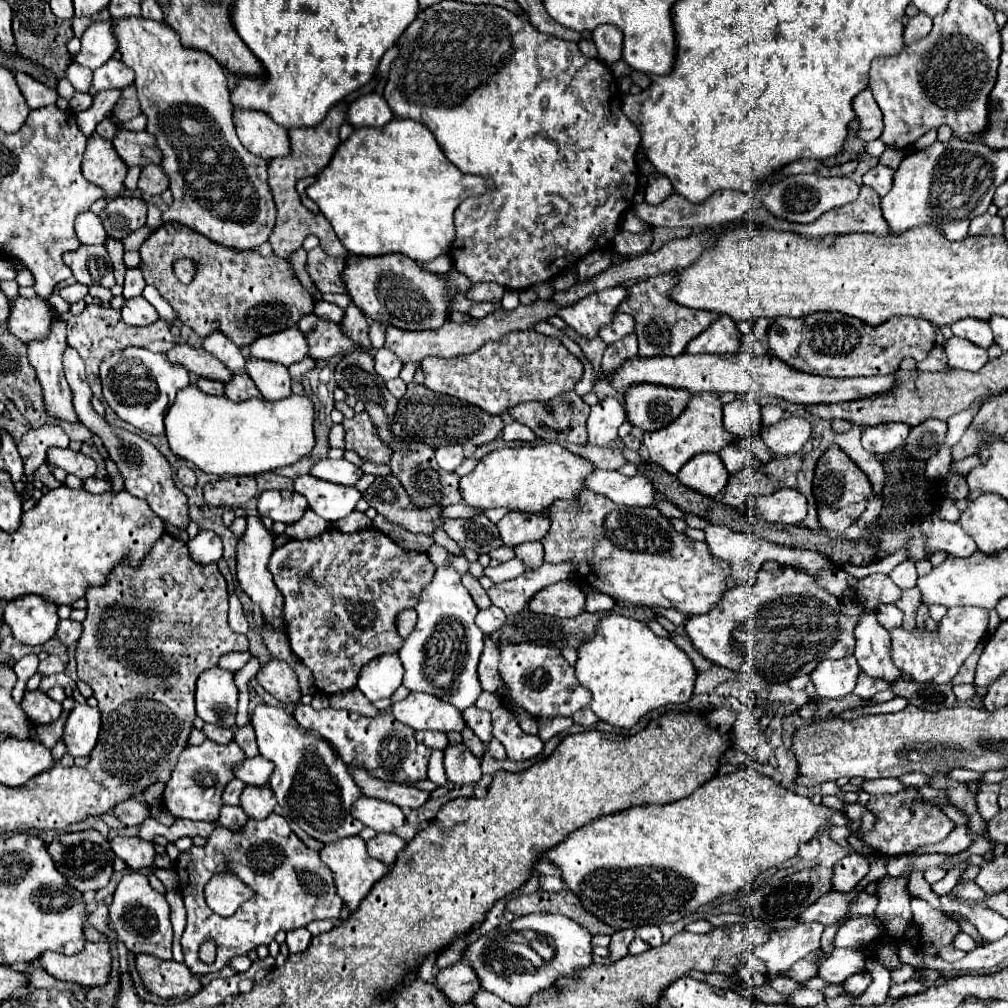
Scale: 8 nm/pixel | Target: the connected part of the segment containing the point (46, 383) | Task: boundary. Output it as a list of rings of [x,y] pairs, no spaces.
[[[56,318],[52,322],[50,334],[44,340],[36,340],[36,342],[28,344],[28,358],[30,358],[30,364],[36,370],[36,376],[38,376],[40,386],[42,386],[46,414],[52,416],[52,418],[76,424],[80,420],[78,420],[78,416],[74,412],[74,406],[72,406],[72,390],[70,390],[70,386],[68,386],[68,382],[64,378],[64,366],[62,366],[64,350],[66,350],[66,324],[64,324],[62,318]]]

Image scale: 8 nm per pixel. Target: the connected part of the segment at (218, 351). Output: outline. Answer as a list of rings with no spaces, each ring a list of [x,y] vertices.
[[[214,332],[210,334],[208,338],[204,338],[204,350],[210,352],[212,356],[216,356],[220,362],[224,362],[224,366],[232,372],[232,374],[238,374],[240,370],[244,370],[246,366],[246,360],[244,360],[244,354],[242,350],[232,344],[228,338],[224,338],[224,334],[220,332]]]

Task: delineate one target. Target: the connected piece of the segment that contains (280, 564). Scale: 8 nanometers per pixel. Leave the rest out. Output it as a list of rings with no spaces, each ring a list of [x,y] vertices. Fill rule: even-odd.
[[[332,528],[310,540],[288,540],[274,550],[268,570],[284,596],[282,614],[292,652],[312,670],[316,688],[324,694],[354,688],[364,664],[380,654],[396,654],[400,650],[404,640],[396,630],[396,616],[400,610],[416,606],[420,592],[434,576],[434,564],[428,554],[406,552],[376,528],[352,534]]]

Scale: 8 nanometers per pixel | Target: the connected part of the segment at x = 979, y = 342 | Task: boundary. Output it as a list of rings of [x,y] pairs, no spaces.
[[[964,318],[952,324],[952,332],[958,338],[966,338],[972,344],[988,350],[992,346],[992,330],[986,322],[980,322],[976,318]]]

